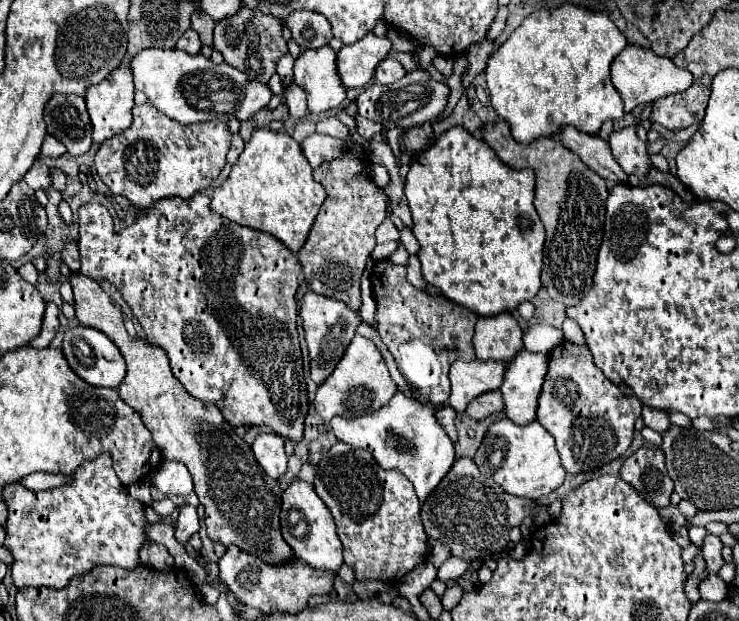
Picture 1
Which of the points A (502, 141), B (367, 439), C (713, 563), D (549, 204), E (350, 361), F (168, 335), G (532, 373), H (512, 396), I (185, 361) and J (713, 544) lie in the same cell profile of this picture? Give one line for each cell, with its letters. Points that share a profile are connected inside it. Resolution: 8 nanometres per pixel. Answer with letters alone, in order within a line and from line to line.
A D
B
C J
E
F I
G H

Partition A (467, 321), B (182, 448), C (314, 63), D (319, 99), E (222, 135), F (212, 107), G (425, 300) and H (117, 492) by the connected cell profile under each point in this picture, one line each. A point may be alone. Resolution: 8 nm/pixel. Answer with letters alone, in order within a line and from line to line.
A G
B
C D
E
F
H

